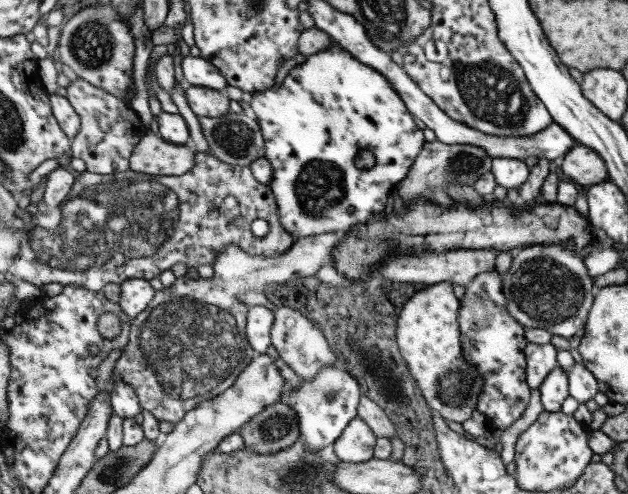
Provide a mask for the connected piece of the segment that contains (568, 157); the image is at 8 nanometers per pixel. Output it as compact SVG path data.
M576 144L563 157L561 171L574 183L593 185L609 181L605 164L598 153Z

